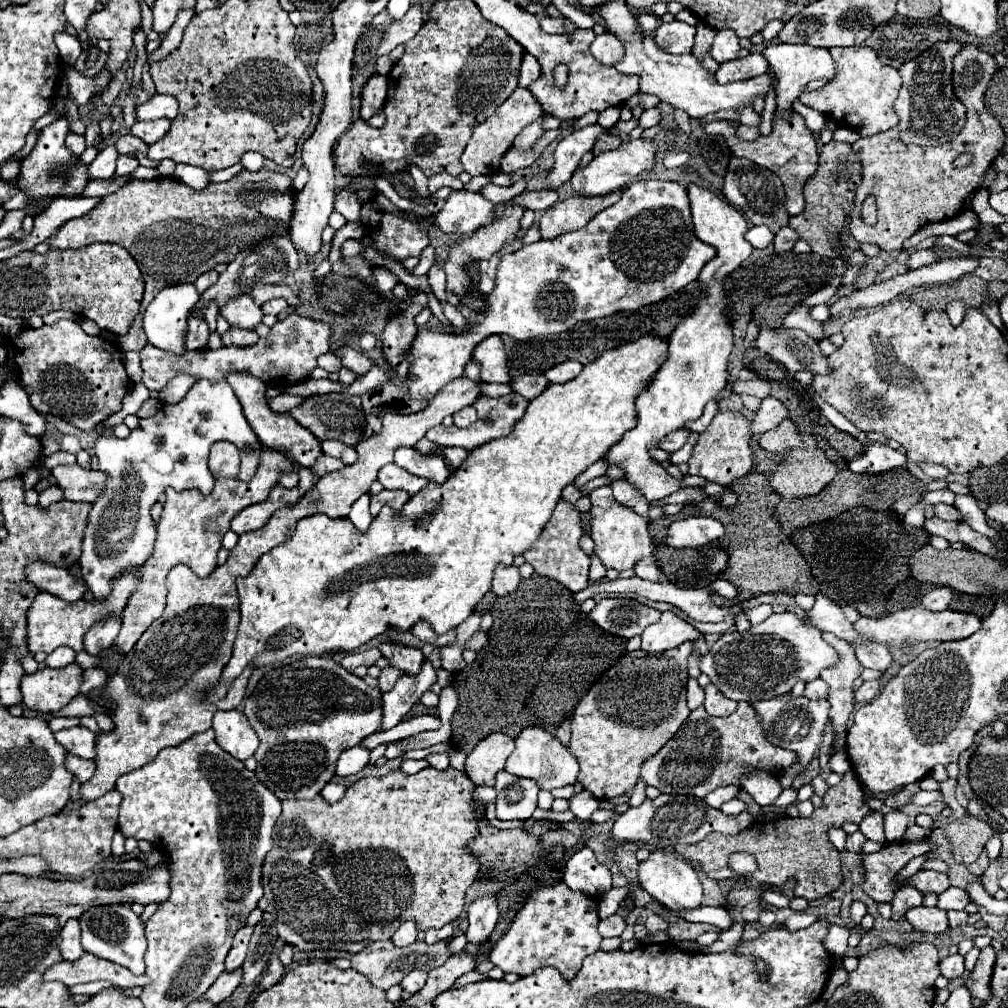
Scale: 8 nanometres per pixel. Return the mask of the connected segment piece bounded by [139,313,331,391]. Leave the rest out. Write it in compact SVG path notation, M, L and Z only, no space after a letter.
M291 313L285 321L277 321L271 327L269 337L259 339L255 347L245 347L245 349L221 347L219 351L203 349L203 351L189 351L185 355L175 355L157 349L153 345L145 345L143 351L139 351L143 381L147 389L161 391L167 385L167 381L173 379L175 375L193 375L195 379L209 379L211 383L217 383L221 379L227 379L233 373L249 373L253 377L259 377L263 383L271 387L285 387L291 383L299 383L299 379L309 377L311 369L317 367L317 357L329 351L329 337L331 337L331 329L327 329L325 323L311 321Z

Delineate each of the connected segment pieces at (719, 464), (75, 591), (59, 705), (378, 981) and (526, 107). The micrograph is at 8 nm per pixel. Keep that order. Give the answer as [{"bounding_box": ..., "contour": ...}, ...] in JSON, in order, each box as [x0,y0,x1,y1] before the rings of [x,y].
[{"bounding_box":[689,413,751,486],"contour":[[[717,413],[711,425],[699,435],[697,445],[693,447],[693,455],[689,459],[689,475],[699,475],[705,477],[707,481],[712,481],[723,486],[728,486],[735,479],[747,475],[751,471],[751,431],[749,431],[749,421],[743,415],[737,413]]]},{"bounding_box":[25,561,85,601],"contour":[[[37,561],[29,565],[25,573],[27,573],[27,579],[35,583],[41,591],[53,593],[65,601],[77,601],[85,593],[85,587],[67,569],[59,569]]]},{"bounding_box":[21,663,83,713],"contour":[[[69,663],[61,669],[39,669],[31,675],[23,675],[21,693],[29,709],[41,713],[55,713],[63,709],[73,697],[79,695],[83,683],[83,667]]]},{"bounding_box":[351,941,449,991],"contour":[[[375,941],[375,943],[369,943],[369,947],[361,949],[359,953],[355,953],[351,957],[351,967],[355,971],[363,973],[365,977],[369,977],[369,981],[375,987],[387,991],[389,987],[401,983],[405,973],[409,973],[413,969],[431,971],[433,967],[443,965],[447,957],[449,957],[449,951],[447,951],[447,943],[445,941],[439,941],[439,943],[433,943],[433,945],[427,945],[425,941],[415,941],[411,947],[405,947],[405,949],[397,949],[391,941]]]},{"bounding_box":[461,87,541,175],"contour":[[[517,87],[513,91],[513,95],[495,111],[495,115],[491,119],[487,119],[487,121],[483,121],[481,125],[475,127],[473,137],[471,137],[471,141],[467,143],[467,147],[461,155],[463,169],[469,175],[495,175],[499,171],[499,161],[505,155],[505,151],[513,145],[515,135],[523,127],[527,127],[527,123],[533,123],[539,115],[541,115],[541,105],[533,97],[533,93],[529,89]]]}]

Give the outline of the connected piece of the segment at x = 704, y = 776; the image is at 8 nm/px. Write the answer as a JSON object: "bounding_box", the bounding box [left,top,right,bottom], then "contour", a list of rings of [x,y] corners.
{"bounding_box":[641,701,795,799],"contour":[[[741,701],[737,711],[729,717],[711,717],[705,707],[697,707],[673,739],[643,763],[641,779],[661,793],[695,795],[703,799],[721,785],[739,785],[739,777],[751,769],[763,769],[777,775],[795,761],[795,753],[769,743],[761,731],[763,725],[759,723],[757,711],[747,701]]]}

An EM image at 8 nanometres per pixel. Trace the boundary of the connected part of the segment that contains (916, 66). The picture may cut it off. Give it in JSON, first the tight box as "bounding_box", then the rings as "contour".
{"bounding_box":[895,39,965,145],"contour":[[[949,39],[943,43],[931,45],[917,59],[903,63],[899,73],[903,85],[899,89],[899,97],[895,101],[895,111],[899,115],[901,139],[905,143],[915,145],[943,145],[951,141],[965,125],[965,107],[955,99],[951,85],[953,57],[963,49],[963,43]]]}

